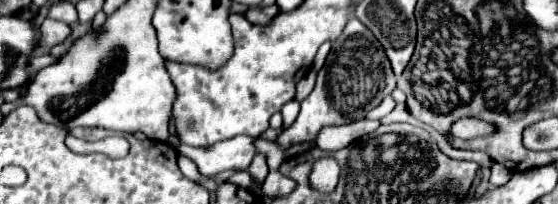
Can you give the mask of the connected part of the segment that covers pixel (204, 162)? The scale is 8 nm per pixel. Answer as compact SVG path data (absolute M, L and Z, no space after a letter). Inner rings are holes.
M239 135L229 141L217 143L211 151L203 151L201 147L191 147L181 143L179 153L193 159L203 175L217 175L227 169L247 169L257 153L255 137Z

